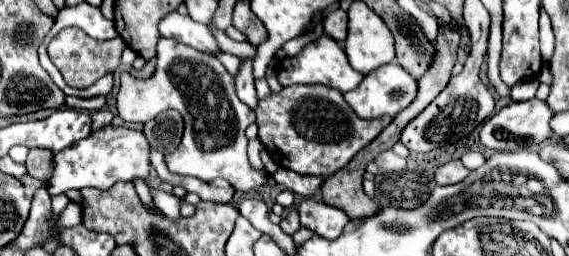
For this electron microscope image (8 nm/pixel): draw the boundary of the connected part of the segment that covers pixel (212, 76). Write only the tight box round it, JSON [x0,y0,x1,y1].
[117,39,271,193]

